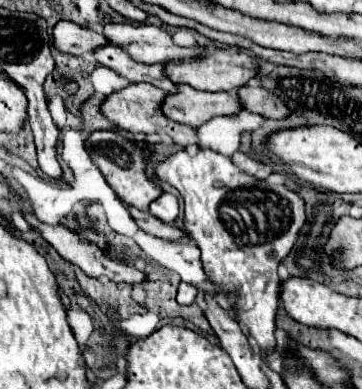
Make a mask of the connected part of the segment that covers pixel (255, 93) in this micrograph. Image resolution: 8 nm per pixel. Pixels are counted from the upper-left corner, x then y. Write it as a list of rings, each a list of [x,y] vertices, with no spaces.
[[[244,85],[236,93],[240,95],[240,99],[244,99],[244,107],[252,113],[258,113],[258,115],[270,117],[270,119],[286,119],[290,115],[288,107],[274,93],[262,89],[262,87]]]

